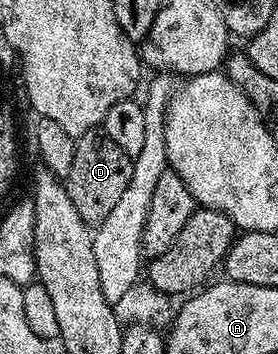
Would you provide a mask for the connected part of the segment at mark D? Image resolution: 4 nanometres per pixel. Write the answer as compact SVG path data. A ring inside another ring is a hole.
M102 132L78 135L73 156L73 168L69 168L69 176L65 180L69 200L73 200L73 208L89 224L98 224L113 212L117 200L121 200L121 192L129 188L132 159L113 140L109 140Z

